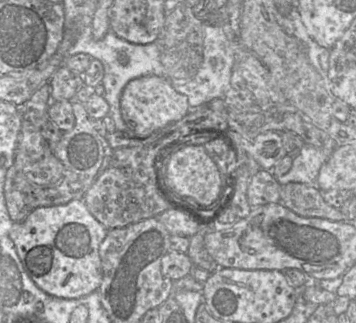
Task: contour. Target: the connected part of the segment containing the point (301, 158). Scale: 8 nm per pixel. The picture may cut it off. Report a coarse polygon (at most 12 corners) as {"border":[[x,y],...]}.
{"border":[[304,144],[280,185],[315,184],[332,150]]}

